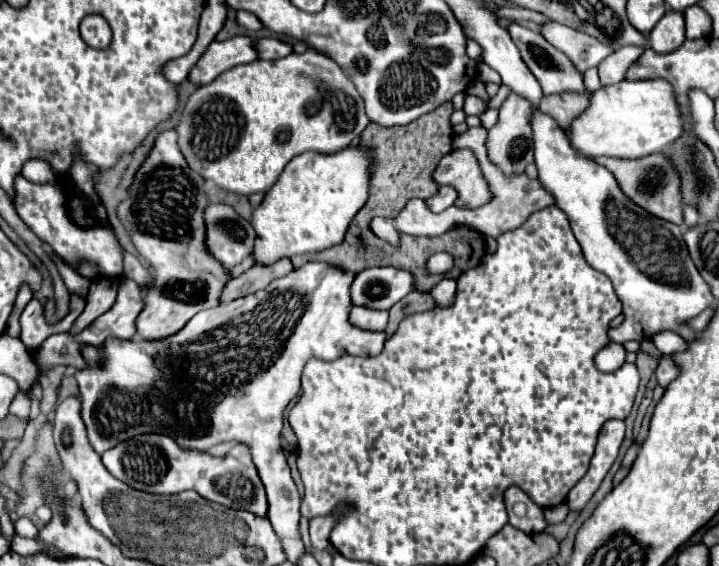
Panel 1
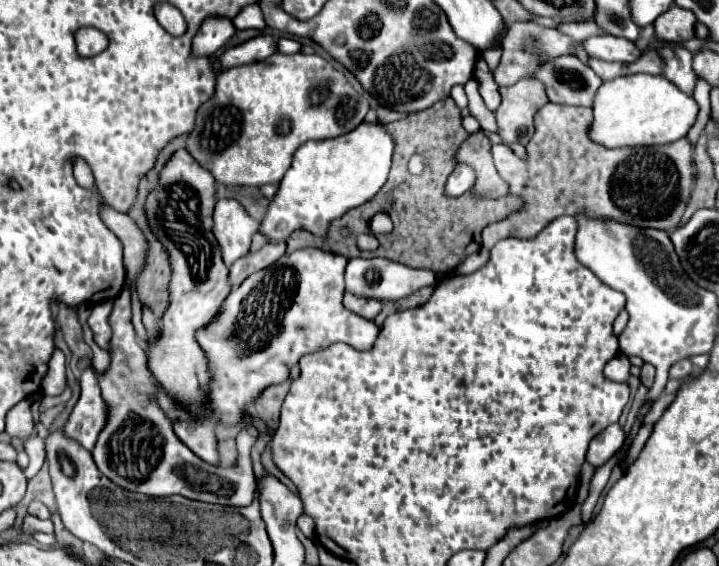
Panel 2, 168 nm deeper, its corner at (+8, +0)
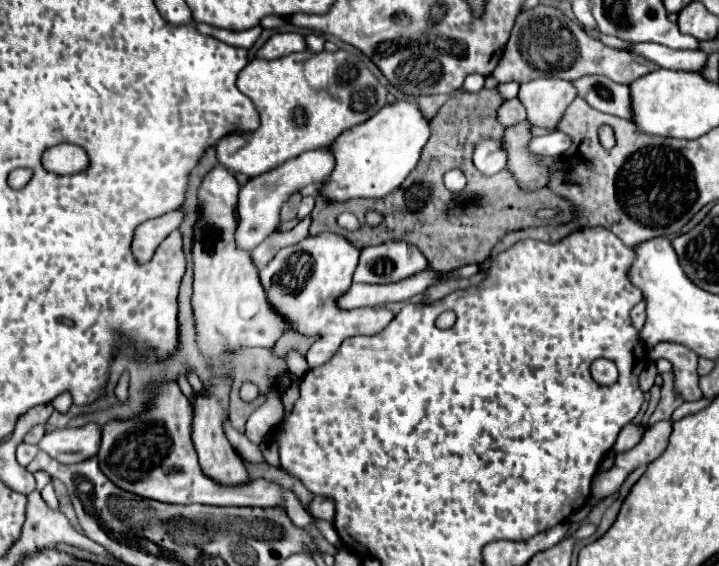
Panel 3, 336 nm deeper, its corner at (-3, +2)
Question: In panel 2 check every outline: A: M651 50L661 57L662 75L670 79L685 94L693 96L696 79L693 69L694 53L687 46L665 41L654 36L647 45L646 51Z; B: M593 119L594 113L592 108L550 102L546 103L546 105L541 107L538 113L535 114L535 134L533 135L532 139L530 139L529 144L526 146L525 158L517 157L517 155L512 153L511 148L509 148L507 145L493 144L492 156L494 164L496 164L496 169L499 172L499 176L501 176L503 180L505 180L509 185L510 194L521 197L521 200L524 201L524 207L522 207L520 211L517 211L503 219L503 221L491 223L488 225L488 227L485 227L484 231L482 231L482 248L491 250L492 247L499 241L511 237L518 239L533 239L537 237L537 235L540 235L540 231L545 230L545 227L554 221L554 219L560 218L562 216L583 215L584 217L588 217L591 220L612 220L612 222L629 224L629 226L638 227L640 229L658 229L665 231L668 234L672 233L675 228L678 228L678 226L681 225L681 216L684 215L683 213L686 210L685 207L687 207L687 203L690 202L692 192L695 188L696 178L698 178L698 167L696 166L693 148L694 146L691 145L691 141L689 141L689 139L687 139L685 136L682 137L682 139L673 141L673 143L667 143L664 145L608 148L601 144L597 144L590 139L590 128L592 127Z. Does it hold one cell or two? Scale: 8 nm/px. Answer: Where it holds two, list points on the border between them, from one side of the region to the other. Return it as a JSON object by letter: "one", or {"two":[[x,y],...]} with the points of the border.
{"A":"one","B":"one"}

